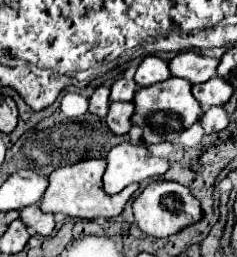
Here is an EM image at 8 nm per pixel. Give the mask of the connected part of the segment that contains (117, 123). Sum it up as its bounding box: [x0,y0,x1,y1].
[106,103,134,135]

